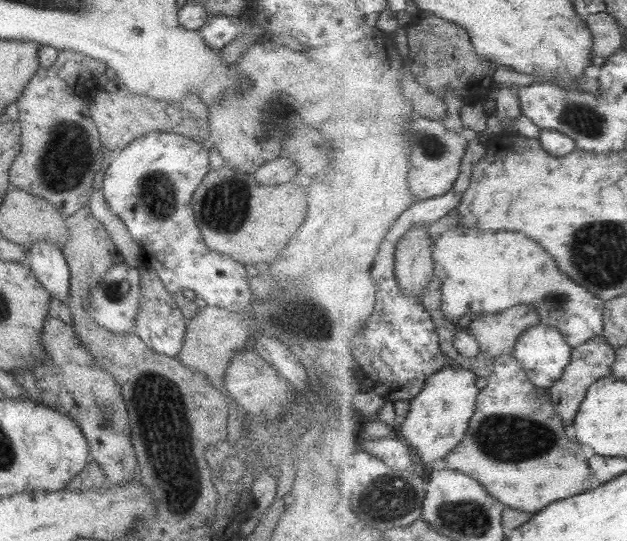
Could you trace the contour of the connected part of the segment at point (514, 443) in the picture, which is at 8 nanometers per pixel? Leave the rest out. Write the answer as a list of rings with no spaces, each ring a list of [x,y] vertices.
[[[512,353],[494,359],[493,372],[488,377],[486,387],[480,390],[476,413],[471,419],[467,437],[443,462],[447,468],[462,471],[478,479],[500,503],[537,514],[550,503],[588,491],[588,475],[593,472],[586,457],[579,455],[578,447],[579,443],[573,438],[552,403],[551,391],[532,383],[525,366]]]

